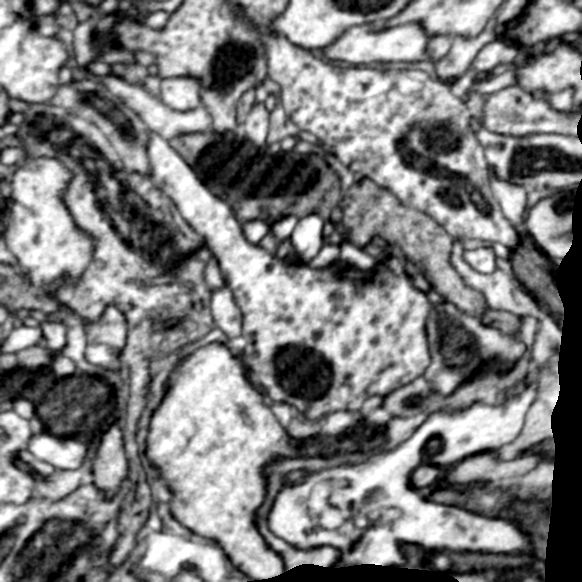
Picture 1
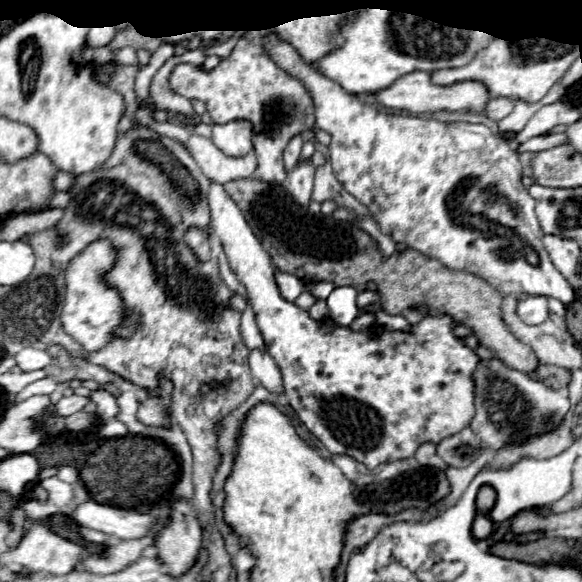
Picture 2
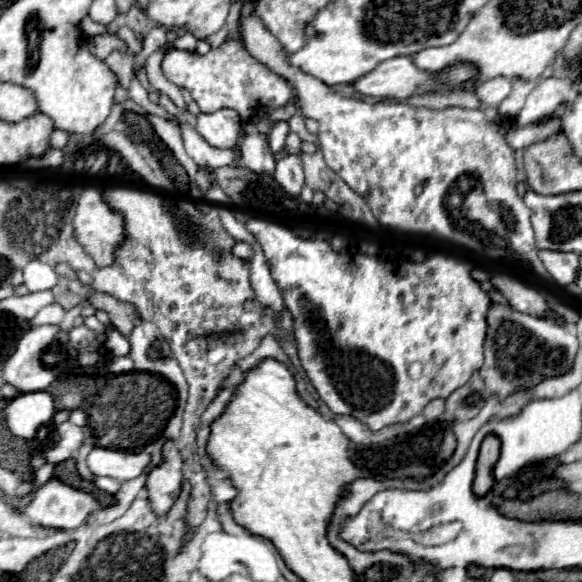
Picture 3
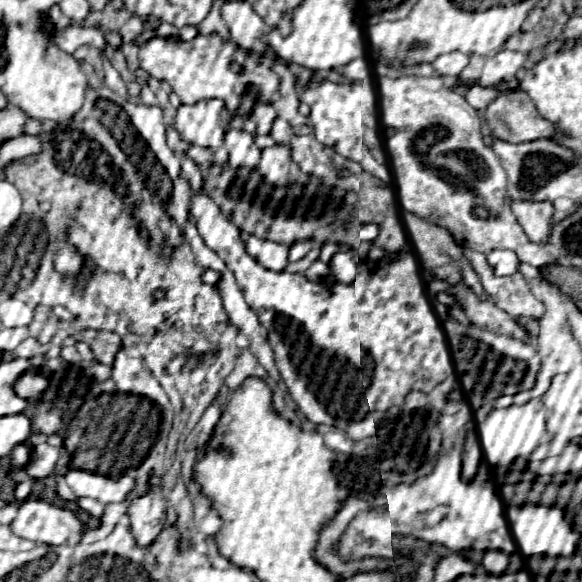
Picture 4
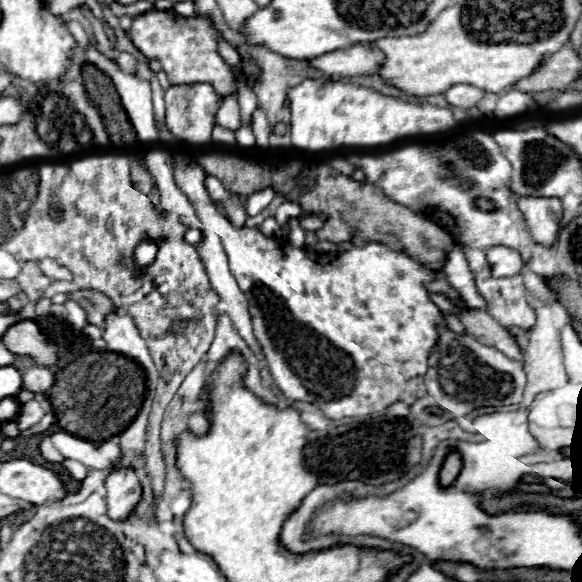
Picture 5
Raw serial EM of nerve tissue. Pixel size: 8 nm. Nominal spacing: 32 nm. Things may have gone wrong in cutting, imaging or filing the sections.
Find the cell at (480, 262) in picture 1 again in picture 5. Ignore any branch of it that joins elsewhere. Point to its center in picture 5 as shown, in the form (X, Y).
(506, 265)

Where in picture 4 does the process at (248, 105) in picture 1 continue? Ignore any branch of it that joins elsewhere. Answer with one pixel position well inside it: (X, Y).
(264, 114)

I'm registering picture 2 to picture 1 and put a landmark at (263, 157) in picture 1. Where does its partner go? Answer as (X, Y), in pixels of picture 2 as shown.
(306, 215)

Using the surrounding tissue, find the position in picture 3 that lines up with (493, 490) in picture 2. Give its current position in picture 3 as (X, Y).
(498, 440)

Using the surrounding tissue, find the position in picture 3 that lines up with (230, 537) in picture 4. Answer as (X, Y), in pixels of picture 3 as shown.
(247, 507)

